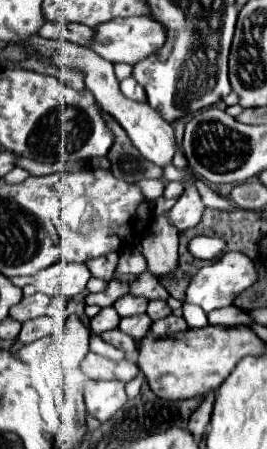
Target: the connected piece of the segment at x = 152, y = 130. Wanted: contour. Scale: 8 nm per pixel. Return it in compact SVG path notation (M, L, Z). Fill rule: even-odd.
M39 35L29 37L27 41L23 41L23 45L27 45L31 49L31 53L41 53L41 55L53 59L53 63L59 69L81 69L85 73L85 87L95 95L95 99L101 105L103 113L109 113L111 117L115 117L117 123L127 131L127 135L131 137L131 141L139 149L139 153L147 161L155 163L161 169L167 167L167 163L173 163L173 157L175 157L175 151L177 151L177 141L175 141L173 127L157 111L153 111L147 103L137 103L137 101L127 99L119 91L119 81L113 73L113 65L107 63L101 55L95 55L95 51L91 51L87 47L79 47L75 43L41 39Z

